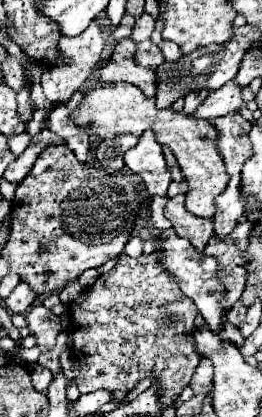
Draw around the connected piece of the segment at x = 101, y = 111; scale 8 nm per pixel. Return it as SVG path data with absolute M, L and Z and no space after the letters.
M111 83L87 91L81 107L73 113L73 119L83 127L93 127L101 137L121 133L133 133L139 137L145 129L153 129L157 143L173 151L185 181L189 183L185 201L187 211L199 217L213 217L215 197L227 187L229 175L225 171L223 157L217 151L217 131L209 121L197 121L195 117L179 113L173 107L157 109L155 99L147 99L141 89L129 83Z

